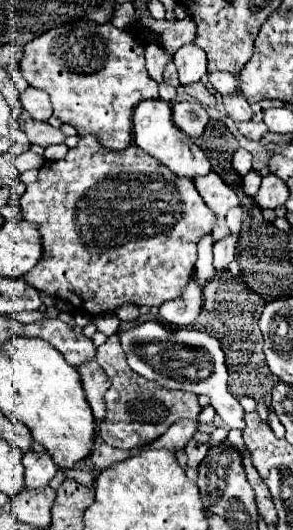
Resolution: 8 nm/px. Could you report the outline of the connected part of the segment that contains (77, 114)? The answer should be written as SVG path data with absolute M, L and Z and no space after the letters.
M74 22L48 30L40 38L34 38L24 46L24 58L20 70L22 70L22 78L32 88L44 90L50 96L56 118L60 118L64 124L74 126L78 136L86 136L86 134L96 136L104 148L114 152L130 146L132 142L134 108L146 98L158 98L158 82L154 82L146 72L142 44L134 38L134 34L126 30L118 30L110 22L106 24Z

